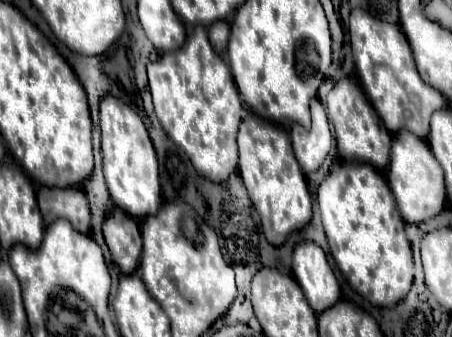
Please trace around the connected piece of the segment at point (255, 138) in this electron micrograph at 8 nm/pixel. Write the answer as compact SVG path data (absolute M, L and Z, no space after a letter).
M252 113L246 115L238 131L238 173L260 215L262 233L270 245L280 247L292 231L300 231L310 223L312 199L304 173L292 153L290 137L284 129Z

